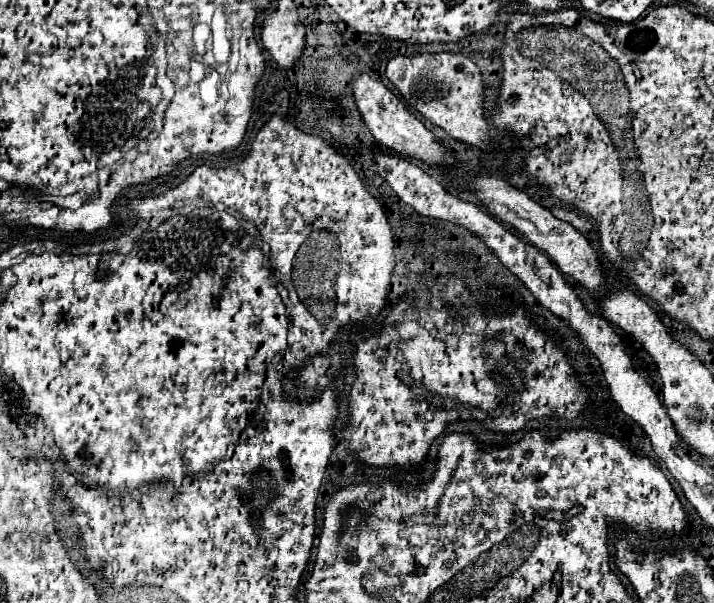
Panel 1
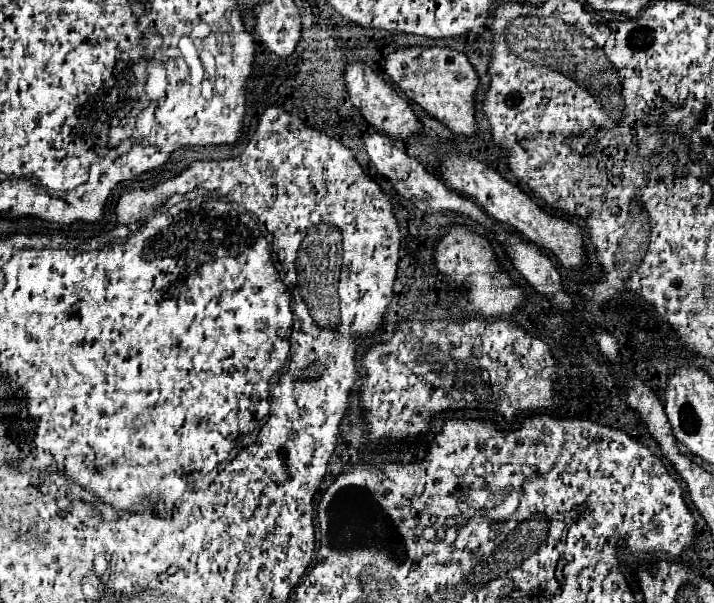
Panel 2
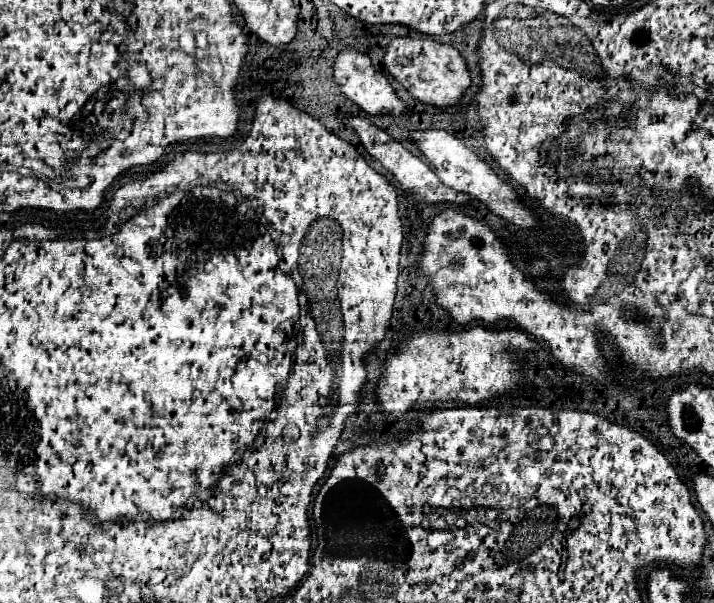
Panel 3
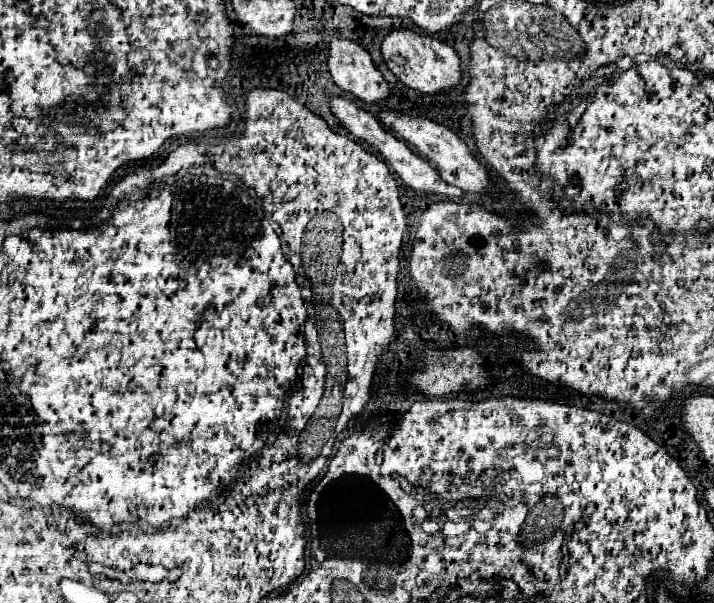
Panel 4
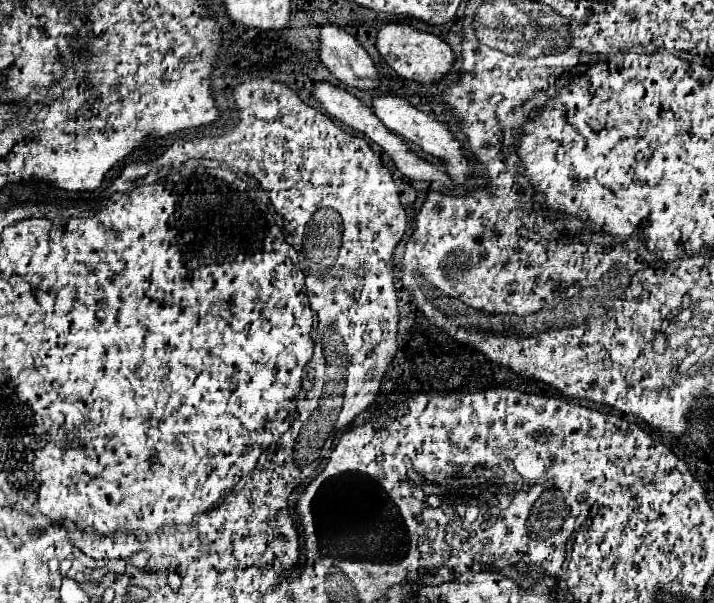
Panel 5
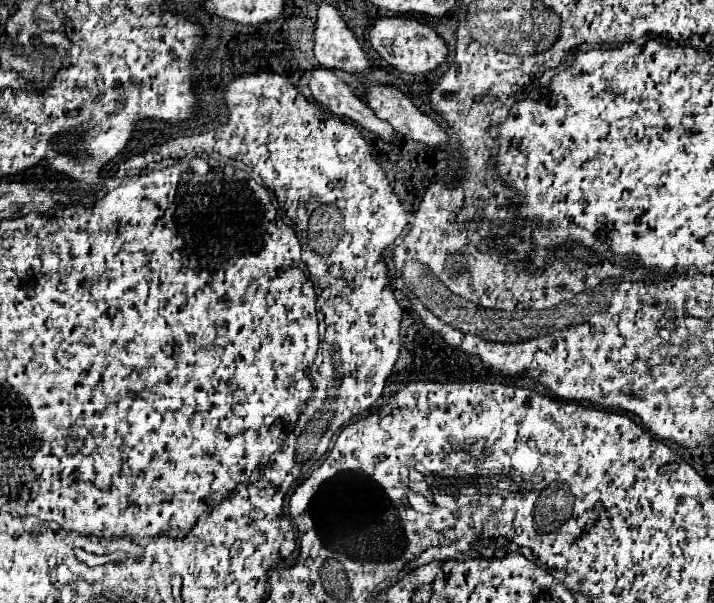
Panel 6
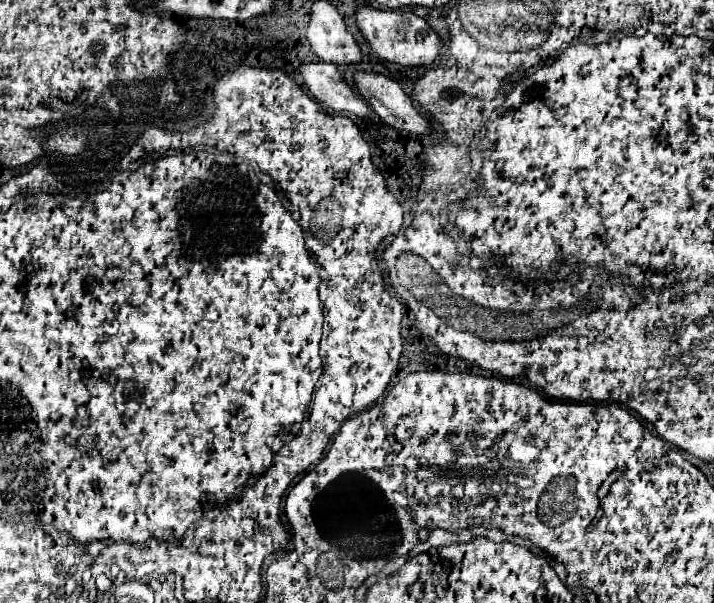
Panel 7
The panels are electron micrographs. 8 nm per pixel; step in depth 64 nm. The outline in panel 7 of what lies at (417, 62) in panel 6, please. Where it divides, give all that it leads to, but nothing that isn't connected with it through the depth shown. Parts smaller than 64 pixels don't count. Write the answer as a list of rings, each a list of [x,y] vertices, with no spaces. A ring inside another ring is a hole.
[[[358,8],[356,12],[356,22],[364,38],[368,40],[370,48],[384,60],[396,62],[402,66],[428,66],[432,64],[442,50],[442,40],[440,36],[414,12],[406,10],[376,10],[376,8]]]

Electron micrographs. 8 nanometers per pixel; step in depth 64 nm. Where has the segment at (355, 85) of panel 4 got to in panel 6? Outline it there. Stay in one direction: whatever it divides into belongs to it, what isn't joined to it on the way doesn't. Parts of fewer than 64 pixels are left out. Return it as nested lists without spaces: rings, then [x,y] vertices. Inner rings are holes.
[[[330,4],[318,8],[314,42],[314,54],[324,68],[358,74],[364,80],[370,80],[372,66],[366,52]]]

